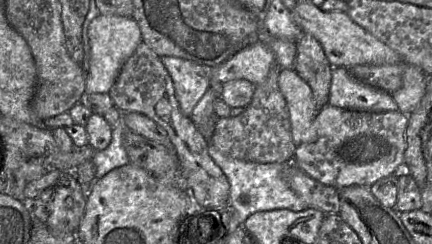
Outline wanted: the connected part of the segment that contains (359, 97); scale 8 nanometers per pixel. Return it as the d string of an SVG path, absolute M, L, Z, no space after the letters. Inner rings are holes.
M343 66L332 69L328 103L339 108L374 113L399 110L391 93L356 79Z

